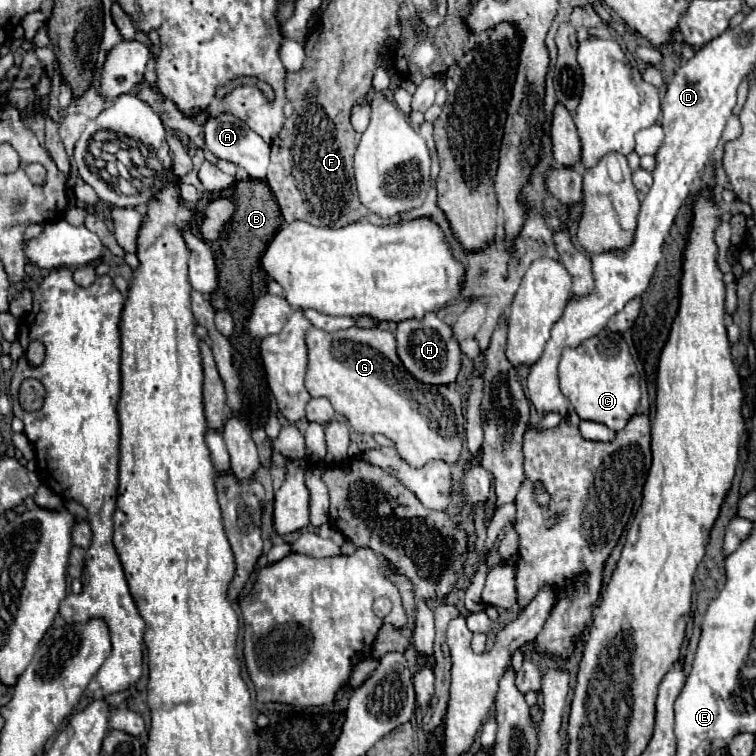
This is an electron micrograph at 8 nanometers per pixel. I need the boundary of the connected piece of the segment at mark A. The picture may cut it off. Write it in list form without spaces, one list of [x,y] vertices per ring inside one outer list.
[[[231,113],[209,117],[205,121],[205,145],[217,159],[225,159],[225,161],[239,165],[253,179],[265,179],[267,167],[269,167],[269,145],[255,131],[251,131],[239,117]]]

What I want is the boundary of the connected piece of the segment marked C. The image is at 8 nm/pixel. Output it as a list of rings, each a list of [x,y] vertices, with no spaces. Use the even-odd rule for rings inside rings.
[[[603,329],[599,335],[585,339],[579,347],[567,347],[563,351],[563,357],[559,361],[559,383],[561,383],[561,393],[569,399],[569,403],[573,405],[575,413],[581,419],[589,419],[589,421],[597,421],[607,425],[613,431],[621,431],[627,421],[637,413],[639,407],[639,373],[635,367],[635,361],[629,353],[627,343],[623,341],[621,333],[613,333],[609,329]]]

